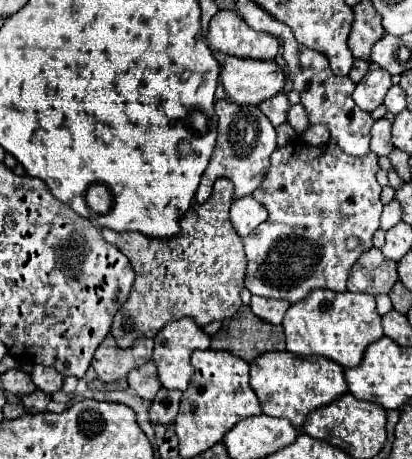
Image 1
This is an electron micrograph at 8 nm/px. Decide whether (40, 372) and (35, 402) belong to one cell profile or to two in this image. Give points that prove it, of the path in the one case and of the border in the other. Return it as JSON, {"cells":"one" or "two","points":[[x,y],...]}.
{"cells":"two","points":[[38,389],[51,395]]}

